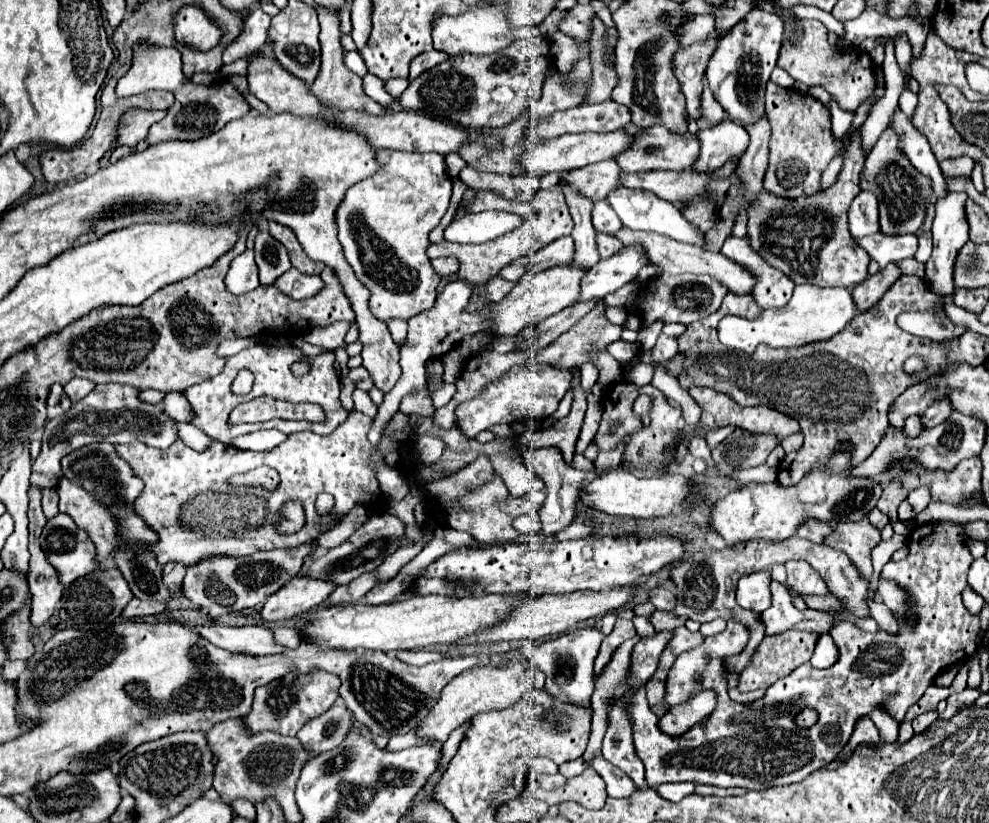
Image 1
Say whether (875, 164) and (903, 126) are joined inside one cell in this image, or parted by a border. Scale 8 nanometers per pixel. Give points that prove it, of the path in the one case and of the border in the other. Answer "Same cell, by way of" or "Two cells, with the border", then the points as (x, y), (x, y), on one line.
Two cells, with the border (891, 123), (894, 129), (902, 136), (901, 150), (904, 150), (905, 155), (913, 163), (913, 166), (916, 166), (917, 170), (920, 171)

